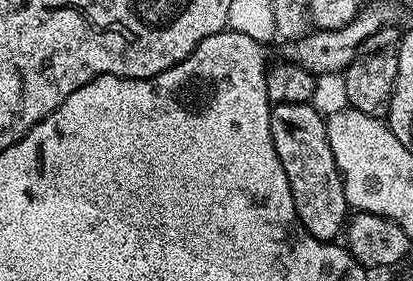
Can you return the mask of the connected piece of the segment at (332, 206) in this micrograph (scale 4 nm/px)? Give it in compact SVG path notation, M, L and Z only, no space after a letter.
M312 103L272 105L269 109L271 138L275 142L275 154L279 154L279 162L283 162L283 170L287 174L291 198L295 198L298 222L304 226L307 234L333 242L344 233L351 209L345 197L345 184L341 181L341 172L335 166L335 154L331 154L331 142L327 142L326 117L320 116L313 107Z

